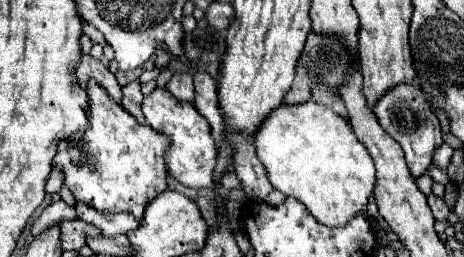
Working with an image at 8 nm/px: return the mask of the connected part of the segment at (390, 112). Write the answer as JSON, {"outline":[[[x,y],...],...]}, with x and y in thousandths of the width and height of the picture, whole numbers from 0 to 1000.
{"outline":[[[890,319],[847,335],[843,350],[834,350],[808,397],[804,436],[817,459],[817,482],[825,490],[825,506],[864,560],[886,677],[894,693],[907,685],[907,677],[916,677],[920,654],[925,654],[925,638],[929,638],[929,623],[933,623],[938,584],[955,560],[955,545],[950,545],[946,467],[933,444],[933,428],[929,428],[929,412],[920,397],[920,374],[907,350],[907,335],[903,327],[890,327]]]}

